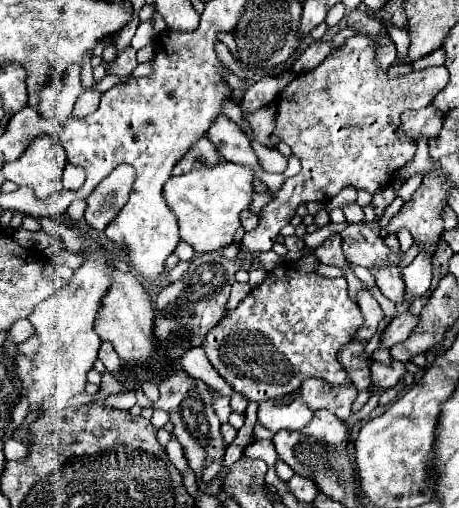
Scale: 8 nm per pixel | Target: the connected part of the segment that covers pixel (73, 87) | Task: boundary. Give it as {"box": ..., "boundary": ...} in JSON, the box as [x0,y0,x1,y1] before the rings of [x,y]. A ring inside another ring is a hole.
{"box":[56,68,84,124],"boundary":[[[74,68],[70,74],[66,74],[64,78],[64,86],[62,86],[62,92],[58,96],[58,108],[56,108],[56,120],[60,124],[64,124],[70,114],[72,114],[72,106],[74,102],[78,100],[78,96],[84,92],[82,84],[80,84],[80,68]]]}

